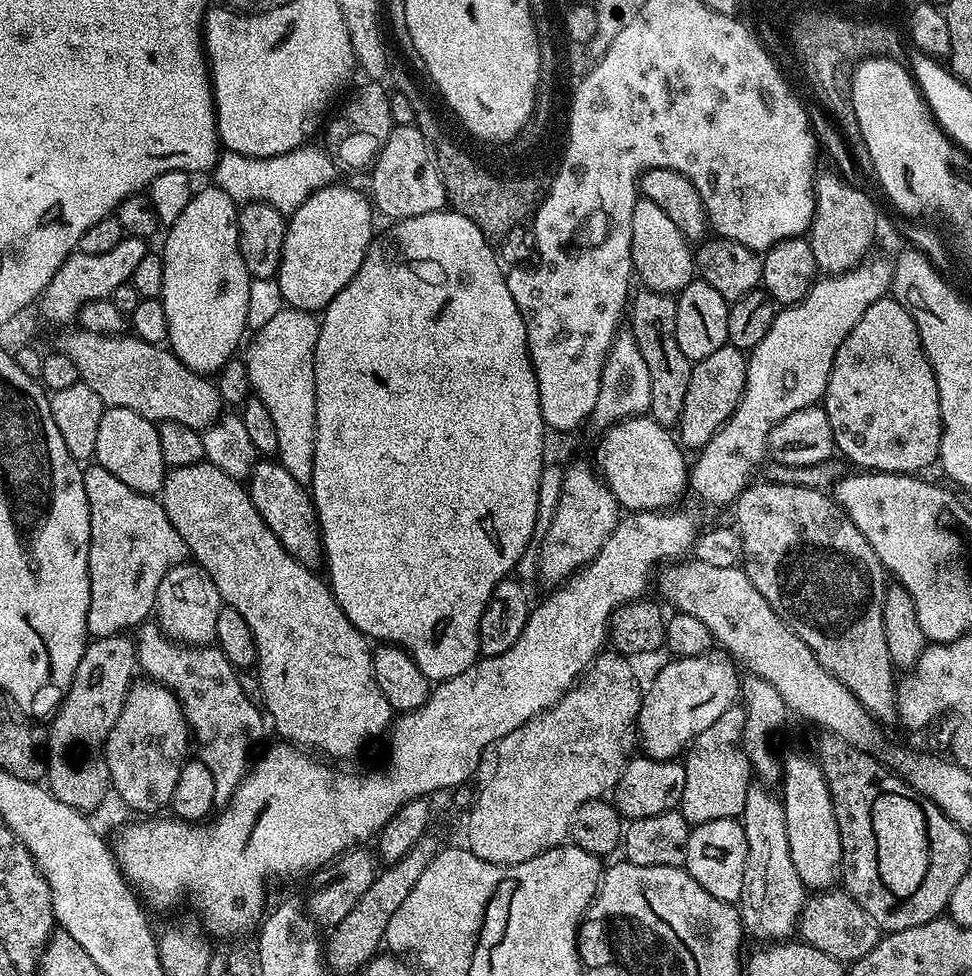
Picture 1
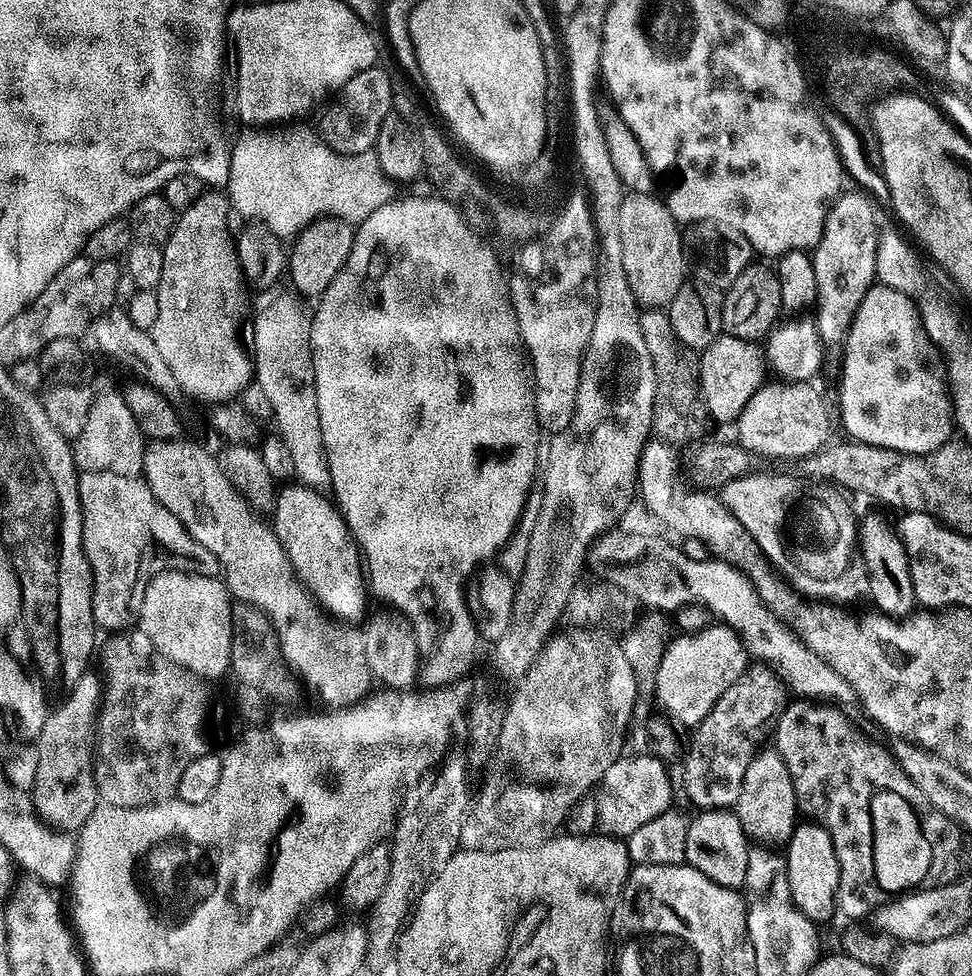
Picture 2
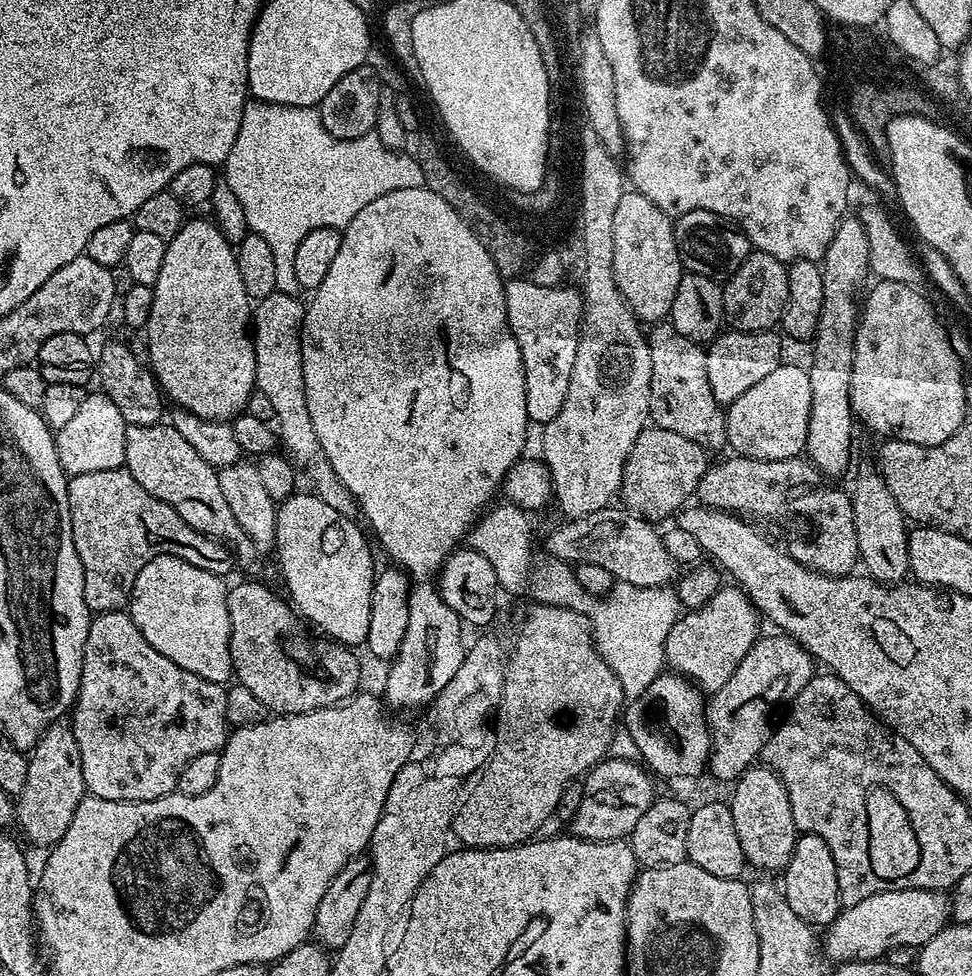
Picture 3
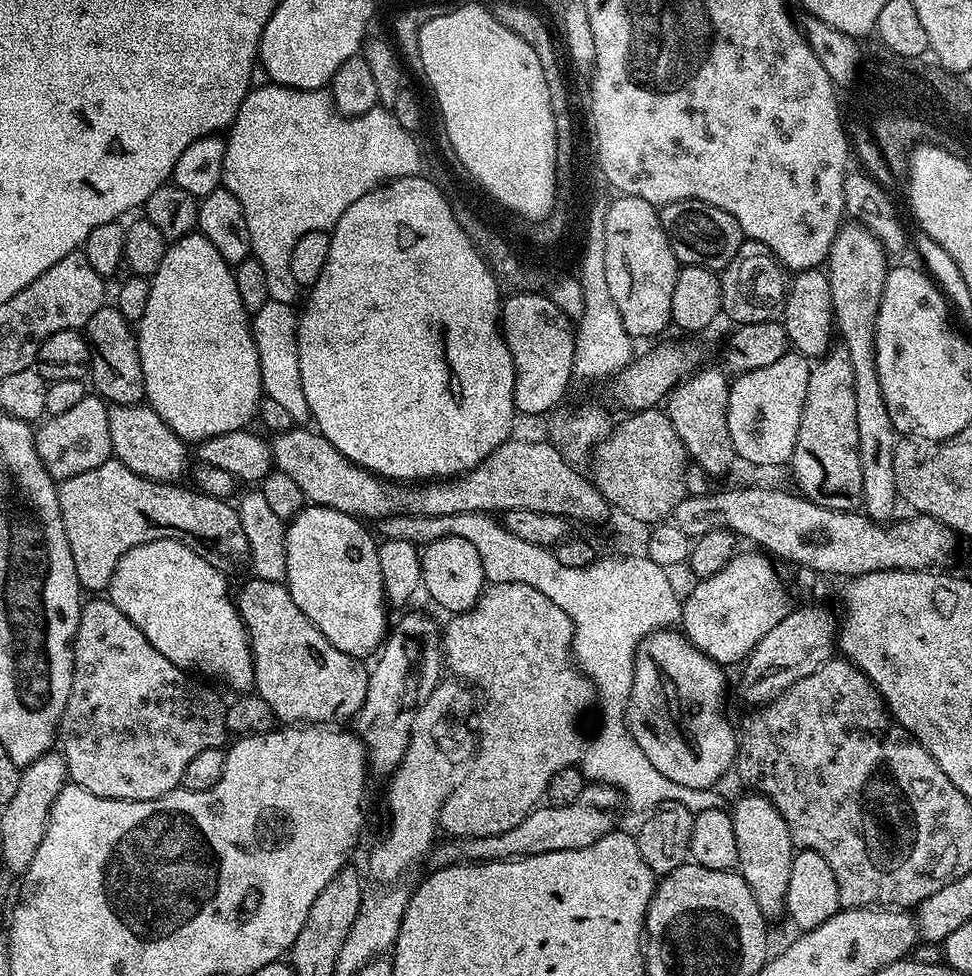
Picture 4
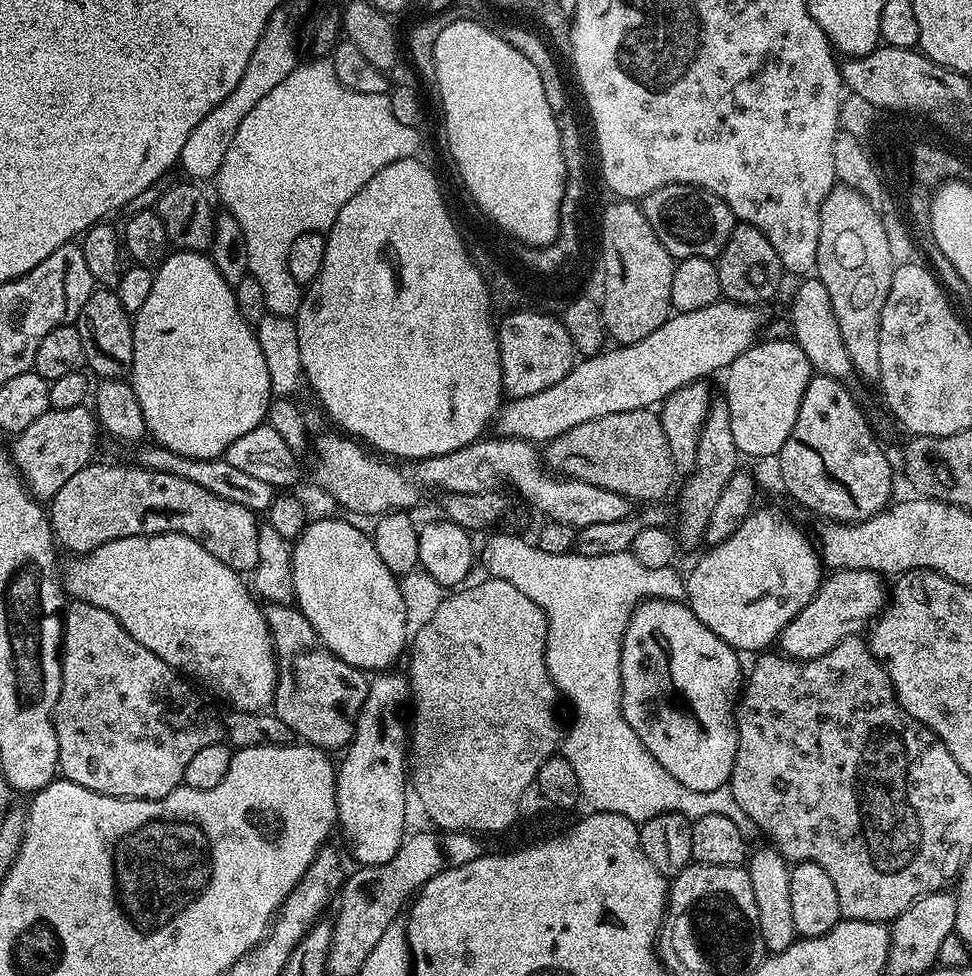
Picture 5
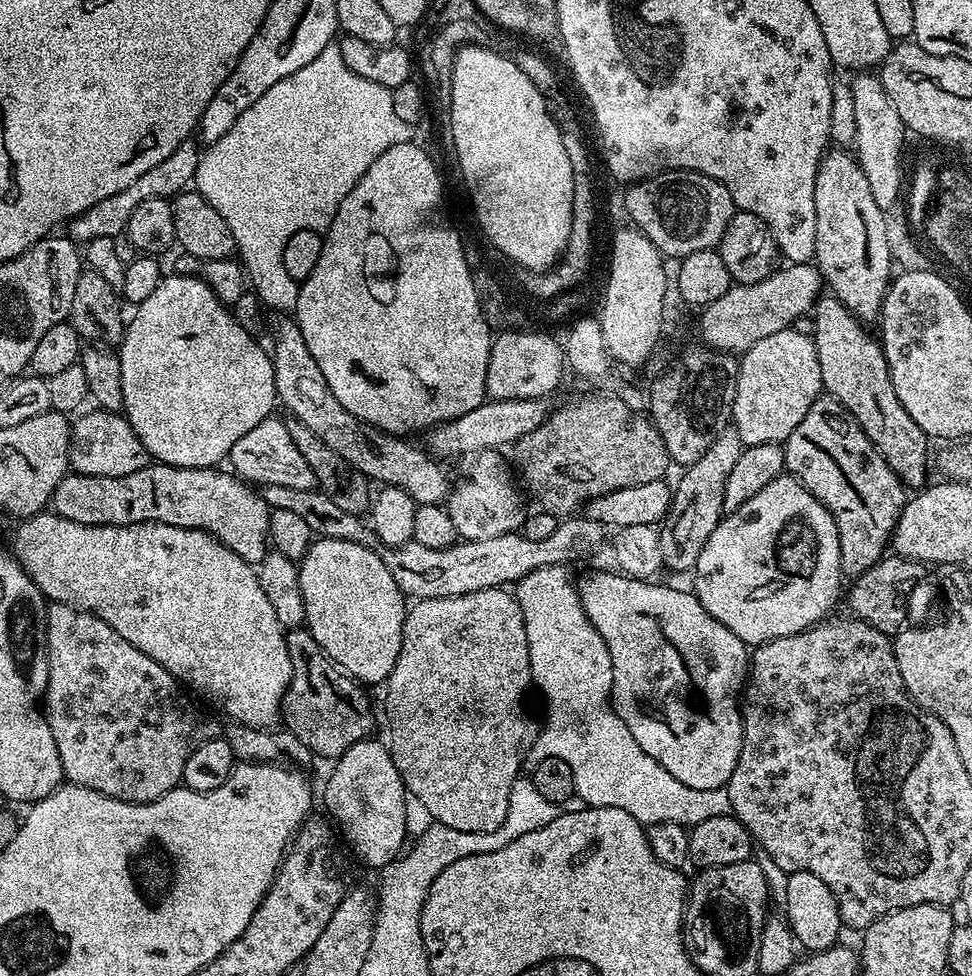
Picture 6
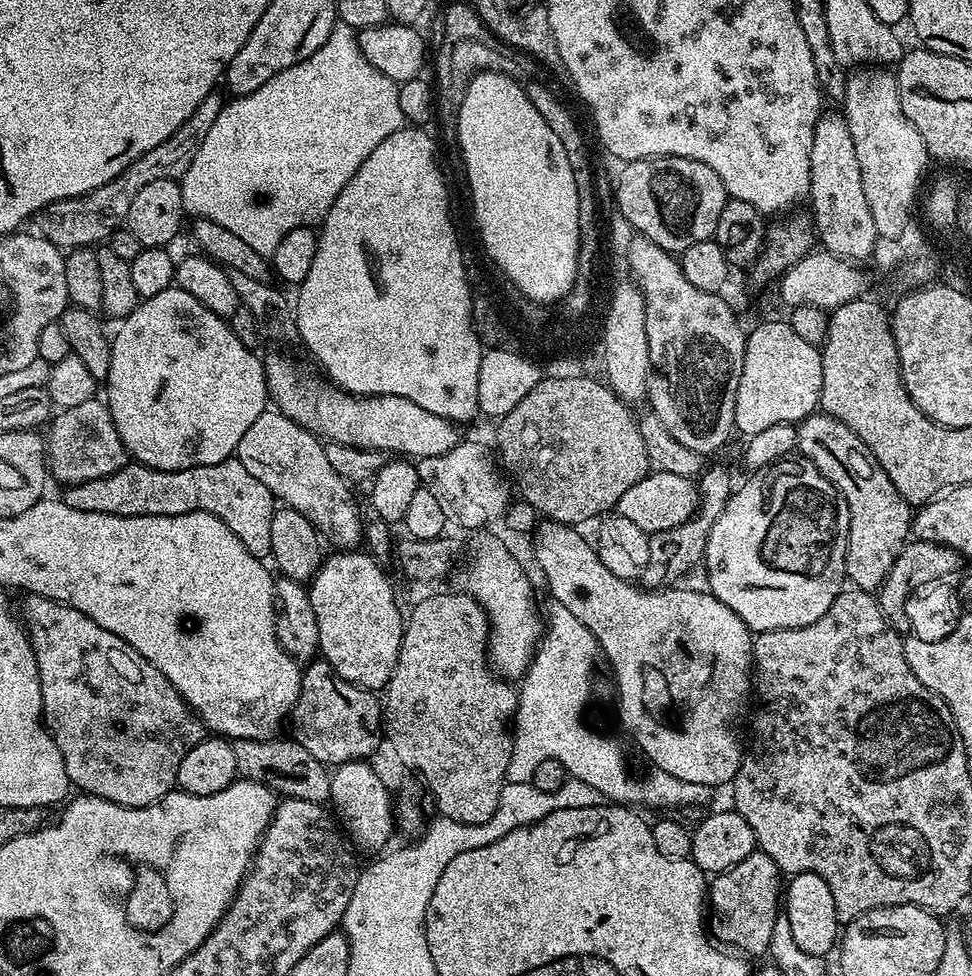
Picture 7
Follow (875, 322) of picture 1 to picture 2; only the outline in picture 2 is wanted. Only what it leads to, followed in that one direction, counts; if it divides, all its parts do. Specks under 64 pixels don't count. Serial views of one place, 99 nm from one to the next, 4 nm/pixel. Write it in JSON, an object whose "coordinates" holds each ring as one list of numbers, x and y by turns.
{"coordinates":[[877,283,872,287,866,294,866,298,862,298,862,306,858,306,858,310,854,314,854,322,846,334,842,351,844,351,844,365,840,368,840,416,838,412,838,420,839,423,840,420,844,423,844,428,848,431,847,435,851,439,878,448,889,448,906,456,925,456,934,450,938,450,943,444,949,443,953,439,954,417,952,414,952,398,948,390,942,357,934,346,932,339,926,334,914,302,910,298,906,298,906,294,902,294,893,288,888,288,882,283]]}

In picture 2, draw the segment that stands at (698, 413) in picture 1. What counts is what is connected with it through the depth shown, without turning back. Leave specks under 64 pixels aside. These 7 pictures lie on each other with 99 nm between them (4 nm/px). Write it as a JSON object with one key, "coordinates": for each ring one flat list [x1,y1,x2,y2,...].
{"coordinates":[[721,334,704,348,699,355,700,399,705,413,720,424,731,425,739,420,746,402,754,398,756,391,765,387,766,356,755,342]]}

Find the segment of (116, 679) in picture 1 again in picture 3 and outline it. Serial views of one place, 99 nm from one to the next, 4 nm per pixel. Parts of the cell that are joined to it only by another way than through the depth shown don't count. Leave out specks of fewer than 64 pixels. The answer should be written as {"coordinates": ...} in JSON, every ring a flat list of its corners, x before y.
{"coordinates":[[64,722,53,723,43,734,36,747,31,749,28,756,28,769,26,770,26,786,20,791,18,803,14,808,14,820,24,831,24,836,32,844,37,844,43,850,51,849,53,844,59,842,62,834,72,824,78,806,84,800,86,789,82,778,82,754,78,754,78,742,74,738,71,727]]}

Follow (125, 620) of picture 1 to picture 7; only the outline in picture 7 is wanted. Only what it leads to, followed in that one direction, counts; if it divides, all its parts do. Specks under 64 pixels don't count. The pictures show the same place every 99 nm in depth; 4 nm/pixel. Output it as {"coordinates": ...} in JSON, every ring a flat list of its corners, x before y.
{"coordinates":[[229,458,210,466,194,466,190,470,167,472,154,470,144,464,129,462,106,478,94,478,90,482,69,484,63,489,62,499,74,510,101,512,115,516,173,516,205,512,222,518,226,526,250,550,261,558,271,557,270,522,278,507,278,501,242,462]]}

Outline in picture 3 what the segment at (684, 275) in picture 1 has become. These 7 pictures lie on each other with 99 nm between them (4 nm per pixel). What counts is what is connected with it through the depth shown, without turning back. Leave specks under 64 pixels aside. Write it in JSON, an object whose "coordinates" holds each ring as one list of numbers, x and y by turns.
{"coordinates":[[625,190,614,213,614,282,637,320,651,326,663,321,674,306,678,282,686,275,672,233,673,217,635,190]]}

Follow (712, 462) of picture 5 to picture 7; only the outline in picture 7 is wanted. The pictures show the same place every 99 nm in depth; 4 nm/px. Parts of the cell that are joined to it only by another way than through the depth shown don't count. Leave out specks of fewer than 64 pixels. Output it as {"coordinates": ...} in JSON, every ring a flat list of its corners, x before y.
{"coordinates":[[720,464,714,465,713,468,711,466,705,467,698,477,698,491,700,503,696,505,696,515,686,522,682,522,682,526,674,526,670,530,653,532,649,535,650,558,646,562,642,577,645,589,656,590,665,582,683,581,680,579,695,564,699,565,703,561,706,542,710,538,710,530,714,526,718,514,722,514,722,510,726,510,726,502,733,494,732,476]]}

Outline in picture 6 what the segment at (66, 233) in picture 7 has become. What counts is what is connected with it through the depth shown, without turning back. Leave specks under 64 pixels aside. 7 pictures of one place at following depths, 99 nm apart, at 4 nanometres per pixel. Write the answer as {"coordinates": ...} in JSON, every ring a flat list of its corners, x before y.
{"coordinates":[[195,139,183,140,178,146,178,150,174,150,174,154,170,154,170,158,158,162,158,166,154,166,154,170,146,170,146,174,142,174,142,178,137,180,129,179,126,190,122,190,110,198,102,198,102,202,98,202,90,210,77,216,67,225,67,235,76,242,87,242,94,238,119,237,119,232,121,235,127,229,130,214,134,214,135,208,141,202,147,202,149,198,162,198,163,200,175,198,181,192,193,187,201,151,201,145]]}

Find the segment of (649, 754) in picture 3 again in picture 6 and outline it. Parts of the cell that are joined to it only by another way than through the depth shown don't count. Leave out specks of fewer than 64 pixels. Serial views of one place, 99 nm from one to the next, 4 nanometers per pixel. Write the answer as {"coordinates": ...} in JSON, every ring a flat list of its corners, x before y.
{"coordinates":[[611,571,596,572,593,576,586,577,584,581,579,581,578,591,586,618,590,618,590,622,596,627,598,634,602,634,602,638,610,650,612,708,615,710,616,716,622,718,622,722,626,722,626,730,630,730,630,734,634,734,634,742,638,742,638,746,642,746,642,750,646,750,646,754,650,754,650,758,654,758,654,762,666,766,666,770,670,770,670,774,674,774,674,778,678,778,678,782,682,782,686,786,694,786,694,790,714,790,725,787,730,774,734,774,734,766,738,762,738,754,742,750,744,741,744,722,741,709,738,707,738,697,741,695,742,685,745,683,750,667,749,649,733,632,726,630,726,626,722,626,722,622,718,622,718,618,710,615,702,606,702,602,696,600,693,593,674,590,664,582,656,584,657,582,634,580,619,571]]}

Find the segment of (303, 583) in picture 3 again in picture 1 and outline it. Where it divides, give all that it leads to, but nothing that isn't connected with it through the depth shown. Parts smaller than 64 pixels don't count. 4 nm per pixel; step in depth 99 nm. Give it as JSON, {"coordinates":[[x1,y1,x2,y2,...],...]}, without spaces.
{"coordinates":[[268,458,261,459,253,468,246,487,262,522,270,526,270,530,278,538,278,542,282,542,284,549,295,560,309,566,315,565,315,560,321,559,322,545,320,529,316,523,316,507,312,504,309,489,294,482,294,478,290,478,290,474,280,463]]}

